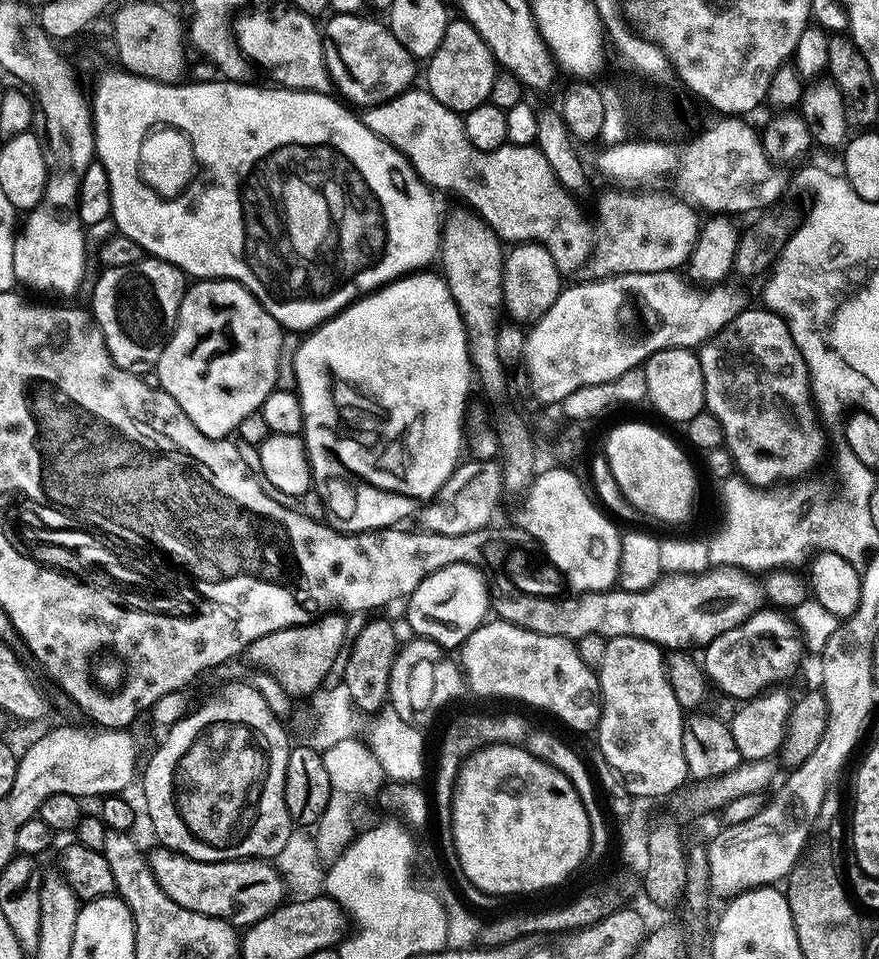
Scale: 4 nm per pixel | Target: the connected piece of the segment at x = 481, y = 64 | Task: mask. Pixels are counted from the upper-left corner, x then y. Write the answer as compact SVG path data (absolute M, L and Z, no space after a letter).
M449 19L446 34L438 50L427 57L426 64L428 64L426 91L434 98L438 98L438 102L442 102L442 106L446 106L451 112L463 114L474 110L474 106L489 103L490 86L494 86L498 65L482 34L478 34L478 30L474 30L474 26L467 20Z

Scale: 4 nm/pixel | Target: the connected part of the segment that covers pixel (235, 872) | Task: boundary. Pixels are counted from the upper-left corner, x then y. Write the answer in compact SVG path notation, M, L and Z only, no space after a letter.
M171 852L167 857L160 857L160 865L152 869L153 874L156 875L156 880L162 886L162 890L171 898L174 902L178 902L178 906L186 906L186 910L194 910L198 914L206 914L207 916L213 916L219 920L227 920L229 924L233 926L251 926L257 924L262 918L266 918L271 912L277 911L285 903L286 897L284 897L284 884L286 888L286 880L282 875L279 868L275 863L269 862L264 858L253 858L251 860L219 860L218 862L202 862L201 860L191 860L185 856L179 856L176 852Z

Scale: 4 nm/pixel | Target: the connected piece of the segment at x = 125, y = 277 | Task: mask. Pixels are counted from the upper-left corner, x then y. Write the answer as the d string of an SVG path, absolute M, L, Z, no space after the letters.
M143 258L134 265L105 267L92 288L90 311L106 338L108 353L127 372L144 374L160 361L186 291L186 273L170 262Z

